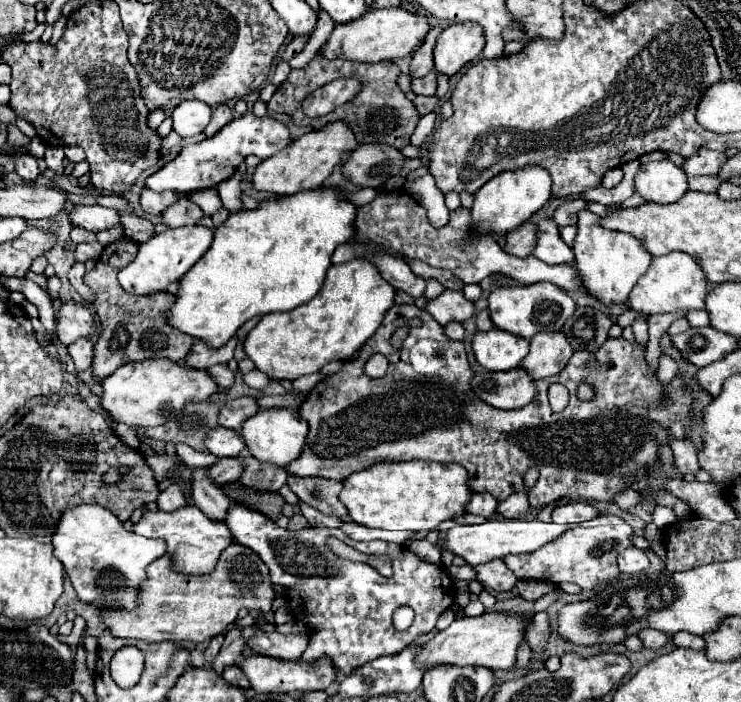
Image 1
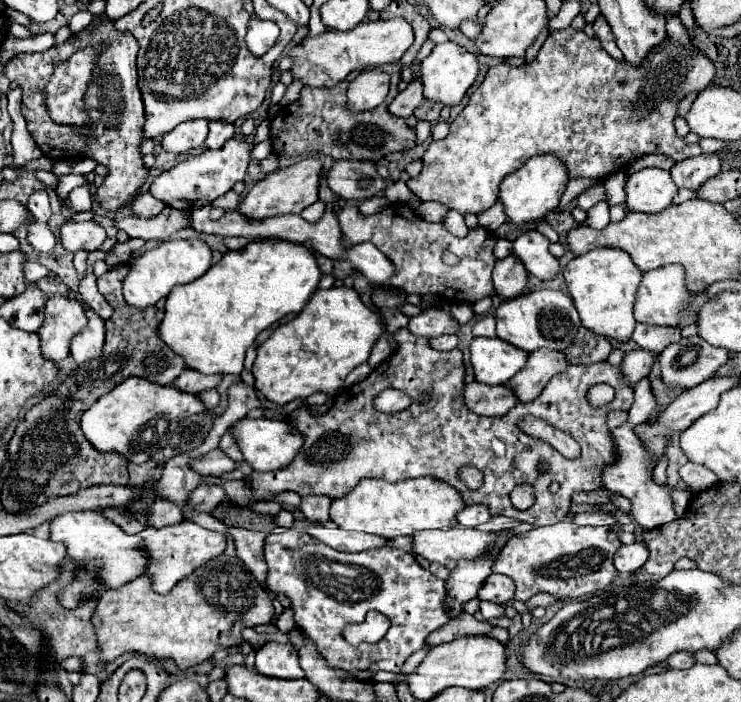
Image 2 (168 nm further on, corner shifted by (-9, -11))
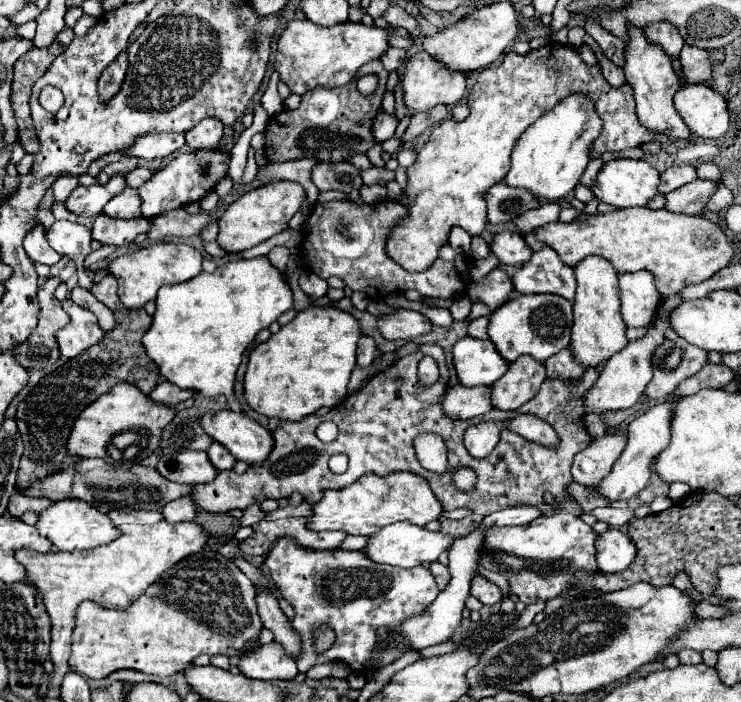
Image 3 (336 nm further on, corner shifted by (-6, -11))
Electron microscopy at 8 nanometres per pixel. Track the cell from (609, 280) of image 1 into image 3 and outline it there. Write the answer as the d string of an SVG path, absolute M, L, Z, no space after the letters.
M587 256L583 258L575 268L577 278L577 292L573 300L573 332L571 332L571 350L579 364L585 368L599 366L601 362L609 360L613 354L617 354L621 348L629 344L623 324L621 312L619 312L619 272L611 268L609 260L603 260L599 256Z

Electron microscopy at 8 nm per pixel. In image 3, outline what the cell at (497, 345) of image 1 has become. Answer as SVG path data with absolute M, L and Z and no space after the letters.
M471 336L455 344L453 364L463 386L491 386L509 368L509 362L503 360L491 340L477 340Z

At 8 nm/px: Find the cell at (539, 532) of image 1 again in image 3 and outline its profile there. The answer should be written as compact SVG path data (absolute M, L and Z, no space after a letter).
M395 522L395 524L385 526L381 532L371 534L371 540L363 552L375 562L383 562L383 564L399 566L399 568L413 568L419 564L435 562L441 556L441 552L447 552L451 548L453 542L455 542L455 538L447 536L445 532L431 532L431 530L415 526L415 524Z

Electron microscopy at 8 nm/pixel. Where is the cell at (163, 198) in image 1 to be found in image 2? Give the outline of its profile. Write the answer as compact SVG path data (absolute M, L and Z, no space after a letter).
M140 194L138 198L134 198L132 202L132 212L140 218L150 218L150 216L156 216L162 208L166 208L160 200L156 200L154 196L150 194Z

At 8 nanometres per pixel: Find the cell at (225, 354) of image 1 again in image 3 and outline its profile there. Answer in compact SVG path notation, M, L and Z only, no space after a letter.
M161 380L159 386L149 394L155 402L161 402L161 404L167 404L167 406L177 406L179 402L187 400L187 398L193 398L197 392L187 392L183 388L175 388L175 384L171 384L169 380Z

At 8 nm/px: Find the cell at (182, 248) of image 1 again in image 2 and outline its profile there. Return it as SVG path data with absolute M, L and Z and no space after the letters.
M174 240L162 242L152 250L146 250L134 262L130 262L130 272L124 278L124 300L136 308L154 306L160 298L166 298L176 284L188 284L200 278L212 264L212 250L202 240Z

